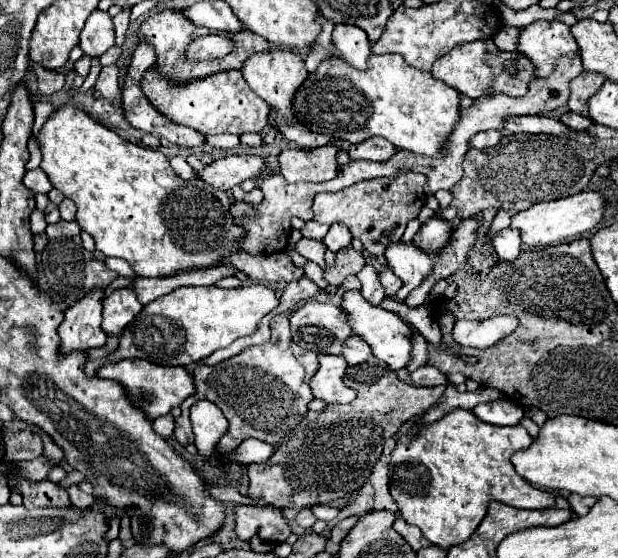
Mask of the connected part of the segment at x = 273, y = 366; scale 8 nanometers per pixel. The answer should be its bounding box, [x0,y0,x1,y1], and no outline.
[174,314,314,456]

